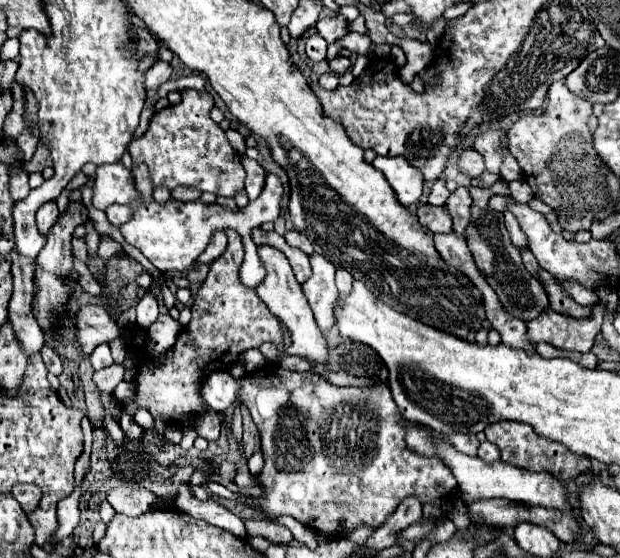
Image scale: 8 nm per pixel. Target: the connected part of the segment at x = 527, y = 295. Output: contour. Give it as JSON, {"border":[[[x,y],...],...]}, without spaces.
{"border":[[[472,204],[470,206],[470,224],[466,226],[466,242],[468,242],[468,248],[476,262],[476,268],[480,270],[484,280],[490,284],[490,288],[498,294],[506,312],[510,312],[512,316],[516,316],[524,322],[530,322],[530,320],[538,318],[538,314],[542,310],[548,308],[546,290],[542,288],[542,284],[536,278],[532,278],[526,272],[520,252],[510,244],[510,236],[504,226],[502,212],[496,212],[490,208],[482,210]]]}

